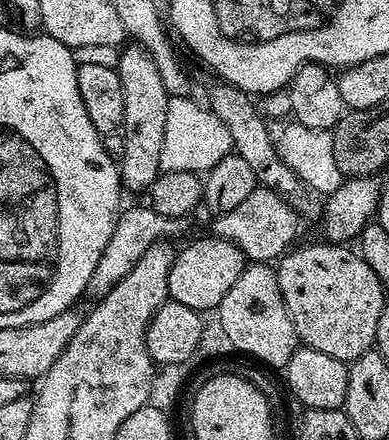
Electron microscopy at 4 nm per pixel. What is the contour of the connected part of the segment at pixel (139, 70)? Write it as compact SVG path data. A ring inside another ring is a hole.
M129 44L120 51L117 71L119 80L122 81L123 96L125 98L125 116L123 117L123 125L120 130L121 150L118 161L120 182L127 192L128 190L134 193L142 190L145 192L151 188L153 181L161 172L163 134L166 129L166 105L170 96L165 86L162 85L162 79L158 74L157 66L154 65L152 55L146 53L139 44Z

